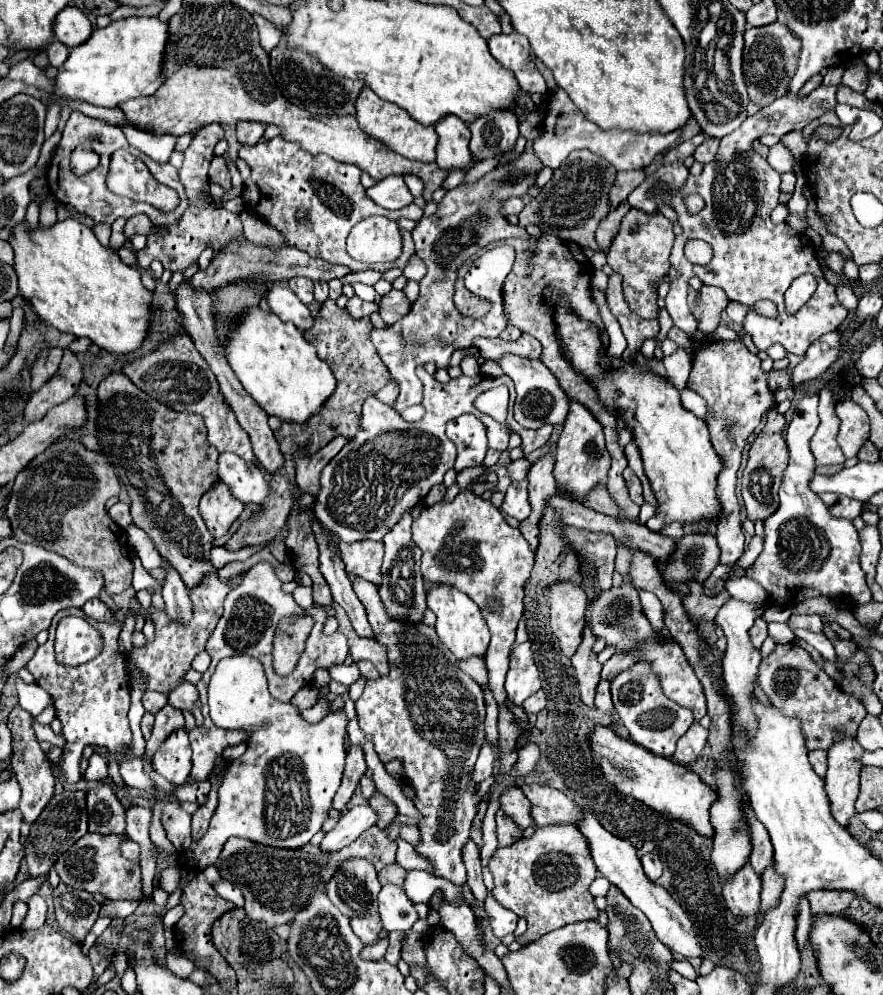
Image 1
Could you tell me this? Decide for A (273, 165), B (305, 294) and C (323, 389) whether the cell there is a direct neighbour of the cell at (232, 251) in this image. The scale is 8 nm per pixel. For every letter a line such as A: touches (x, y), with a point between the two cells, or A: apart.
A: touches (321, 258)
B: touches (301, 276)
C: touches (278, 280)

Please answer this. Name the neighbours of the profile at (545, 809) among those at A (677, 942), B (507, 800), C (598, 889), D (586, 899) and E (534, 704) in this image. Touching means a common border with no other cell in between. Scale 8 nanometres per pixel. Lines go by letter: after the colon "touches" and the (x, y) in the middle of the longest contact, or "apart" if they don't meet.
A: touches (582, 817)
B: touches (528, 802)
C: apart
D: touches (558, 824)
E: apart

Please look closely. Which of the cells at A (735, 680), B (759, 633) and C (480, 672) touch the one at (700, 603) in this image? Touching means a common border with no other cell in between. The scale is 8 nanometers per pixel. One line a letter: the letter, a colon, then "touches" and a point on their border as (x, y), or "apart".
A: touches (719, 608)
B: apart
C: apart

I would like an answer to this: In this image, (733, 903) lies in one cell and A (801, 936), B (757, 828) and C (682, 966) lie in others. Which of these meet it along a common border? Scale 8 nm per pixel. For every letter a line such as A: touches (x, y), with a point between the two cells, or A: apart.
A: apart
B: touches (754, 869)
C: apart

